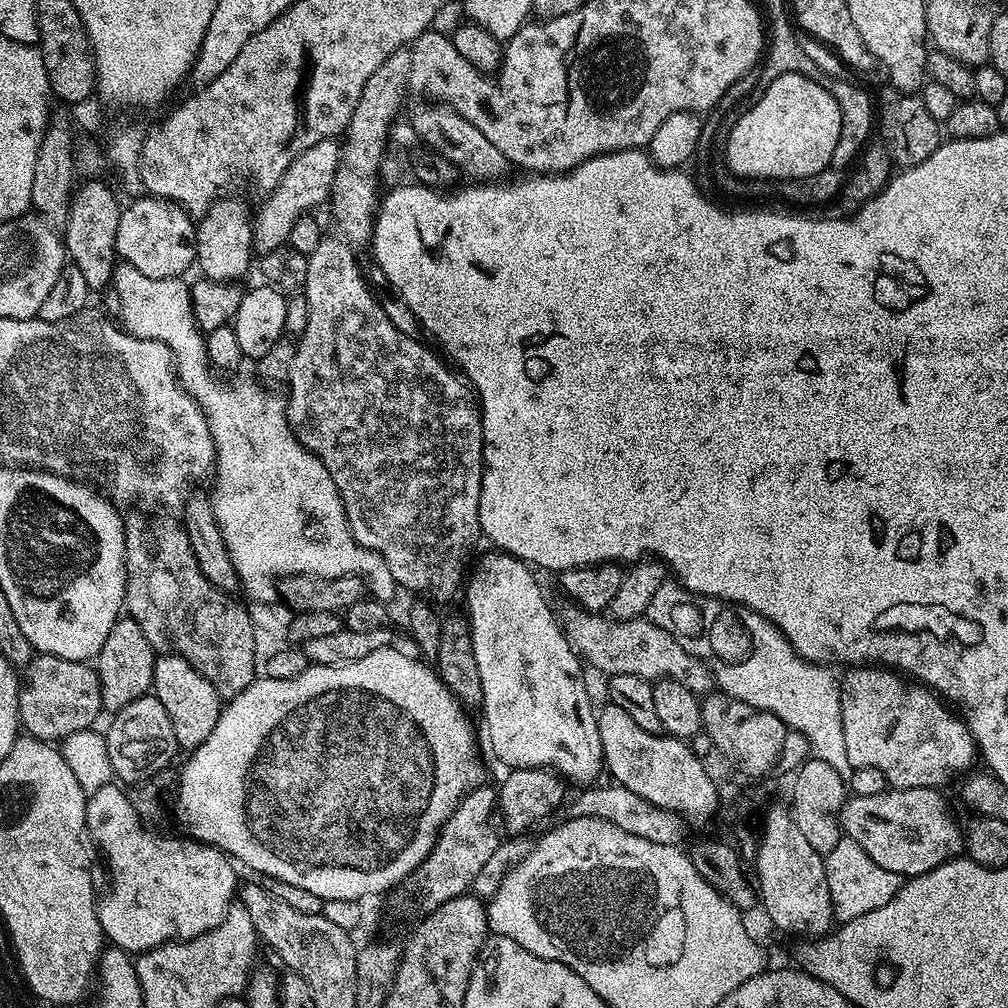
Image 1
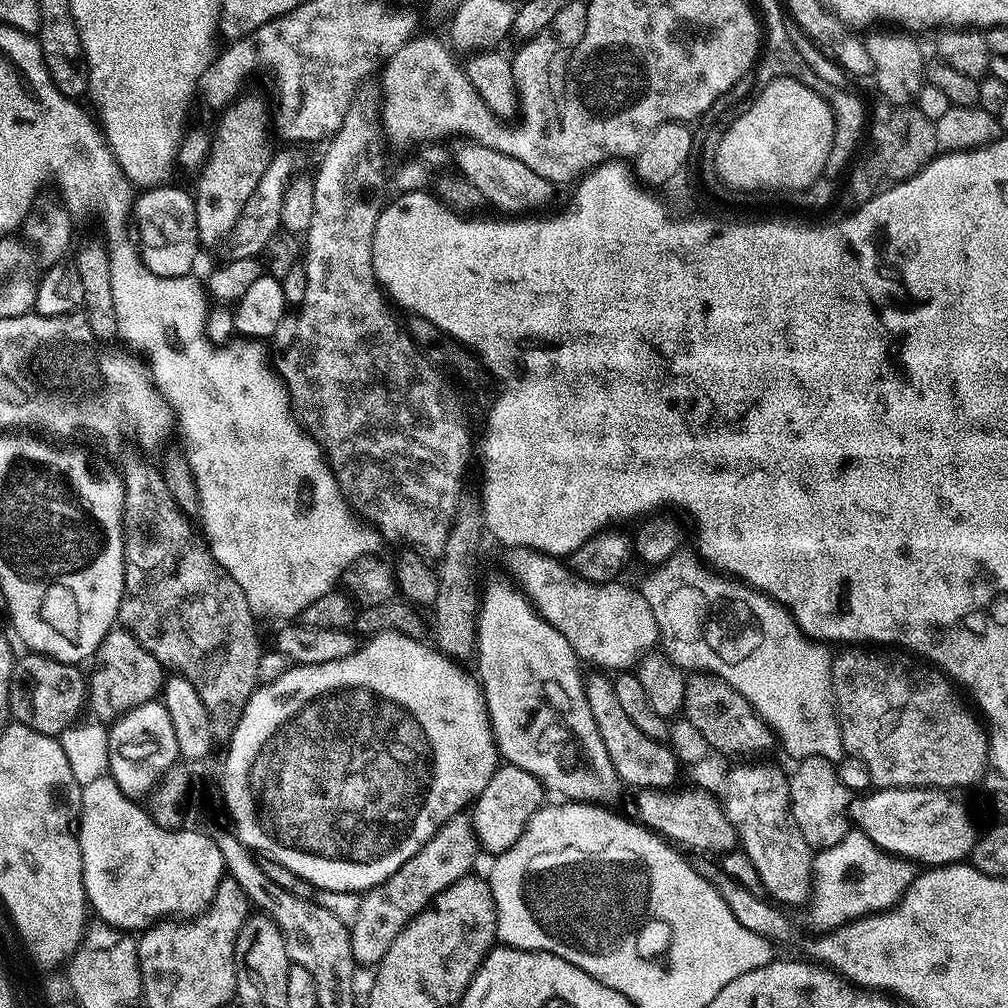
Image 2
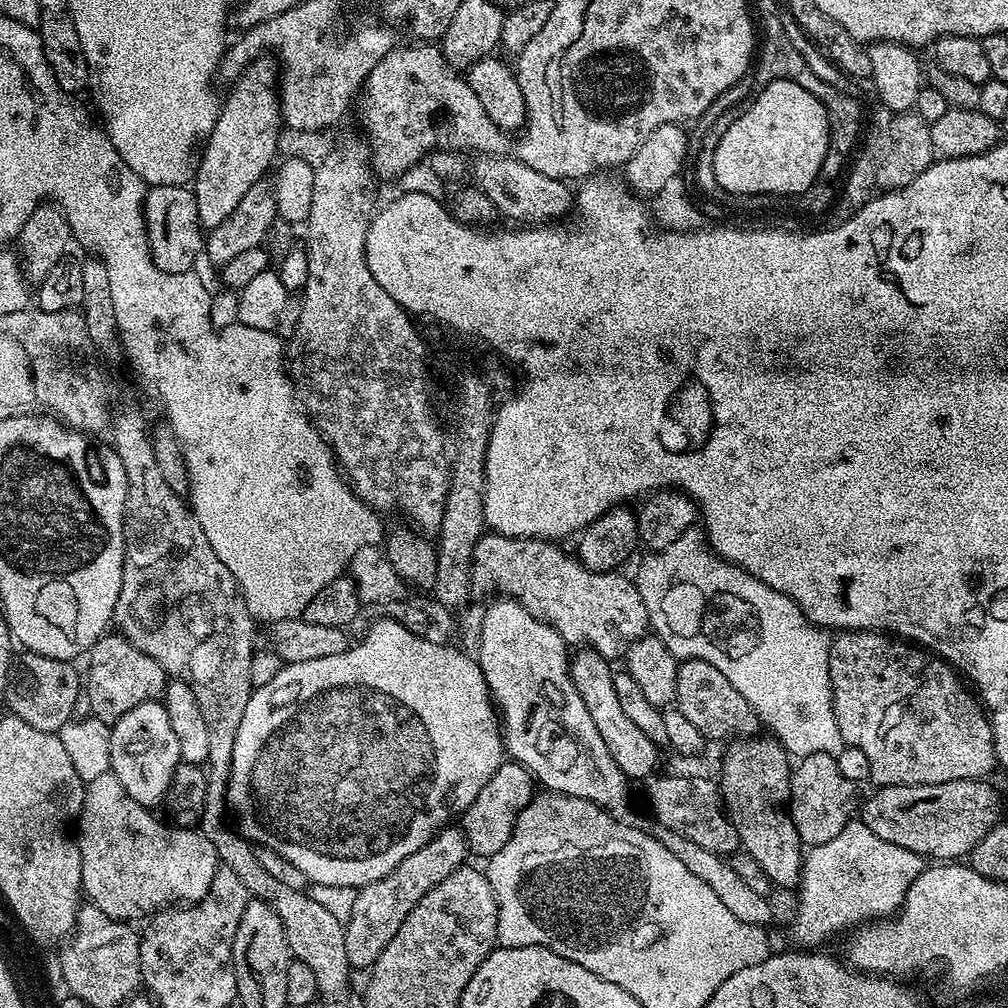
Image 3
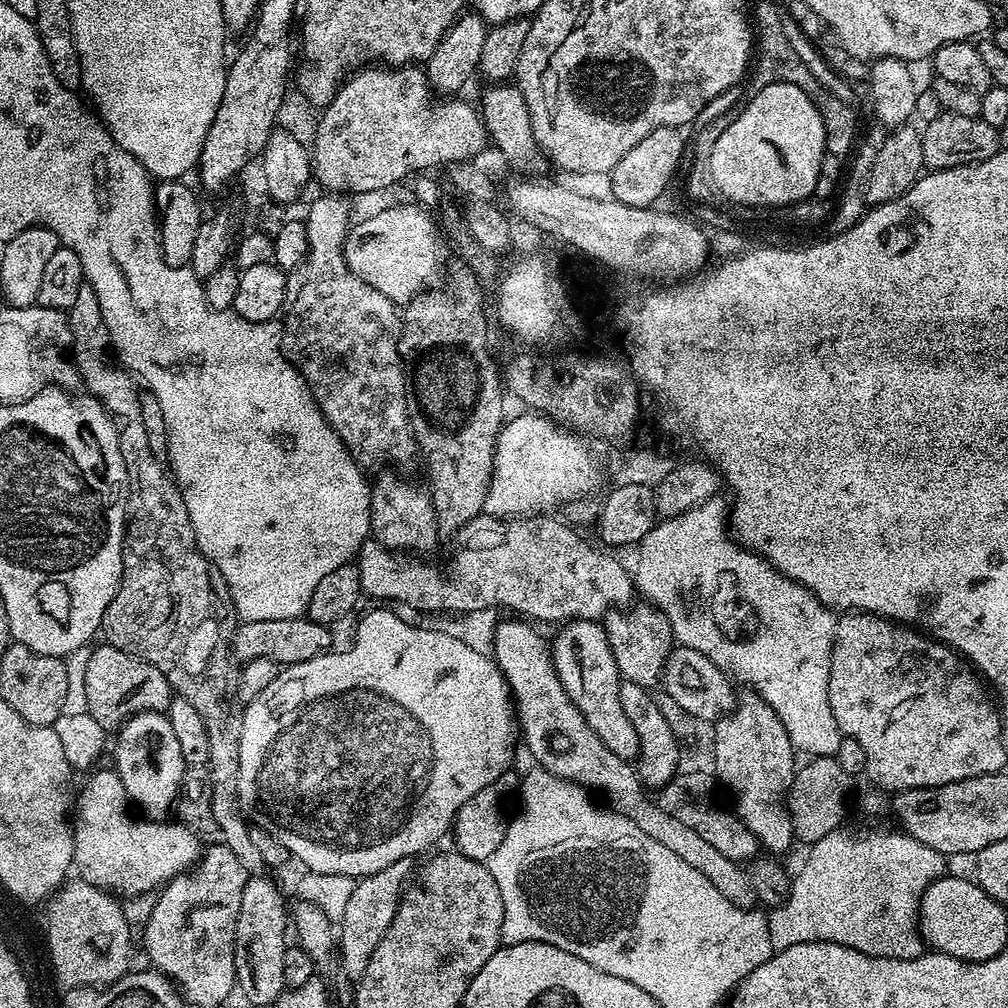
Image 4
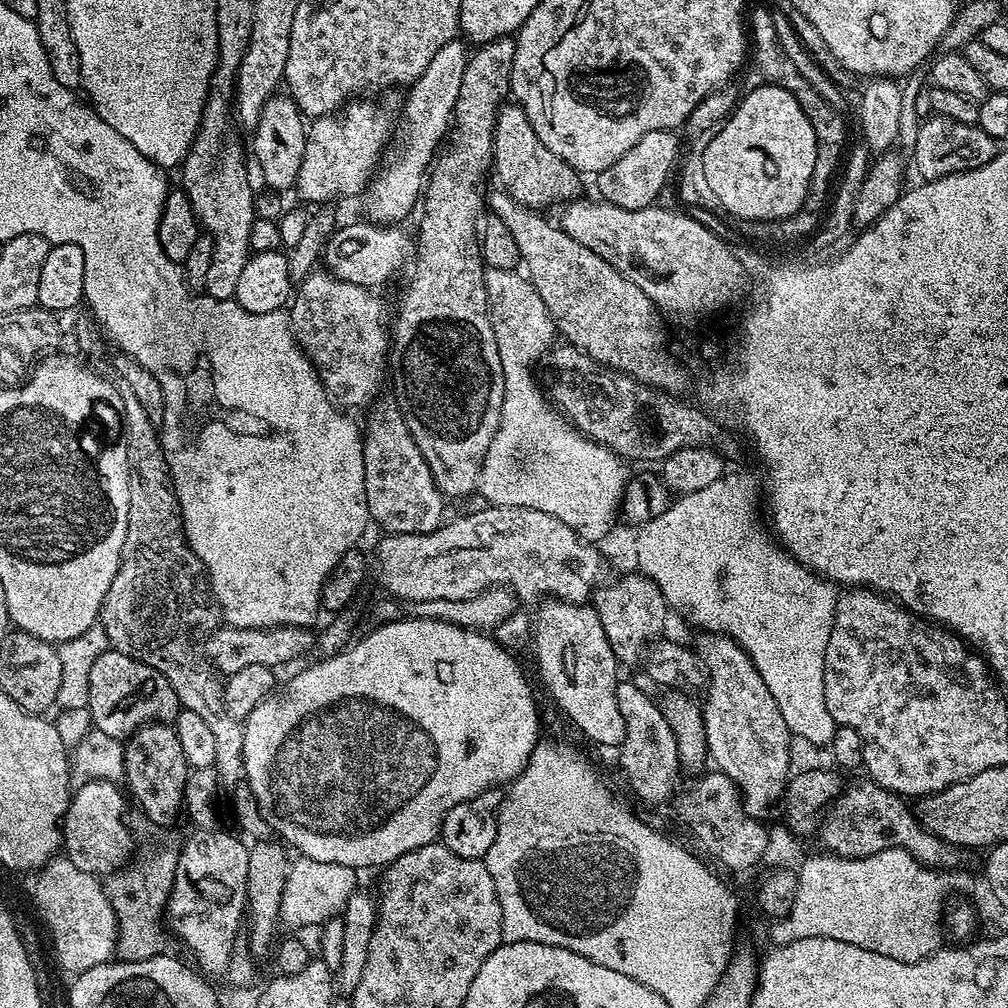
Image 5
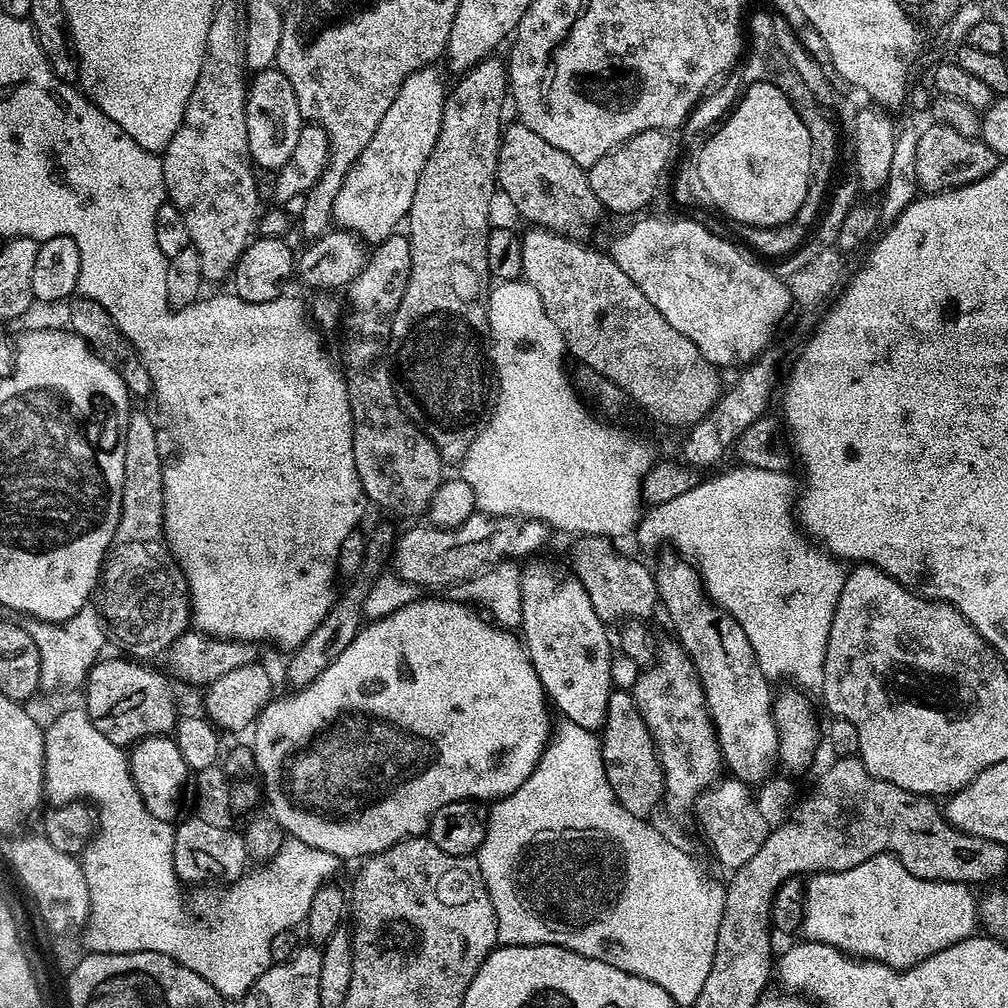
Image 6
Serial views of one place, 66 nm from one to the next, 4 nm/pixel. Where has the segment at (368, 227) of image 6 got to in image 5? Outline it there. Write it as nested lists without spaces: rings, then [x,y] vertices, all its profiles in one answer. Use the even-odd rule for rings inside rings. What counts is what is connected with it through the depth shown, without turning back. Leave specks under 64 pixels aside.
[[[463,39],[446,42],[446,46],[442,46],[442,50],[434,54],[434,58],[430,58],[430,66],[426,66],[426,70],[422,70],[419,78],[407,89],[404,117],[398,120],[396,145],[395,140],[391,145],[393,156],[383,161],[378,174],[373,175],[366,189],[369,221],[381,226],[396,226],[401,223],[399,220],[404,220],[411,214],[415,204],[417,207],[426,183],[426,173],[438,149],[445,143],[444,135],[447,132],[449,135],[458,102],[458,90],[462,90],[462,76],[466,74],[469,55],[469,45]]]

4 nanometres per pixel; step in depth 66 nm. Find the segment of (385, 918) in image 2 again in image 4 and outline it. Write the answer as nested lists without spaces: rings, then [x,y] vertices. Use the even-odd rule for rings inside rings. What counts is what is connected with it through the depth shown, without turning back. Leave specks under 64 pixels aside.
[[[411,859],[390,862],[386,870],[378,870],[378,874],[356,880],[354,894],[350,894],[350,903],[346,905],[346,914],[342,914],[338,921],[338,960],[340,956],[343,975],[352,982],[359,982],[362,974],[366,974],[366,966],[370,966],[370,958],[374,950],[378,950],[378,942],[382,942],[386,930],[390,930],[390,922],[394,922],[400,897],[413,879],[412,864]]]

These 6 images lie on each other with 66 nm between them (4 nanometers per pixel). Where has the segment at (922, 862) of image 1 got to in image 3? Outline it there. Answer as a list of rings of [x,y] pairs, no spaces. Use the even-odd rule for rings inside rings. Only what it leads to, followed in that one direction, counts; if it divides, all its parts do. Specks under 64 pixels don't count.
[[[987,779],[955,780],[941,784],[890,784],[877,787],[876,793],[859,809],[859,819],[864,821],[878,838],[886,838],[886,842],[894,842],[894,846],[902,846],[906,850],[914,850],[918,855],[931,858],[936,862],[956,862],[967,857],[977,843],[996,824],[1002,820],[1000,815],[1000,796],[988,785]]]

